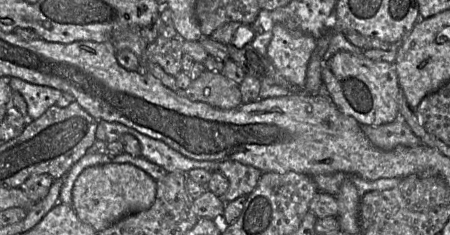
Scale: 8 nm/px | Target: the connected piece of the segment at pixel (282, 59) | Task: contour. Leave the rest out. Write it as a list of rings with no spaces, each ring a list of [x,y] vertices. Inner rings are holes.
[[[276,23],[267,48],[267,57],[280,74],[292,85],[303,88],[309,61],[317,40],[300,30],[289,30]]]

